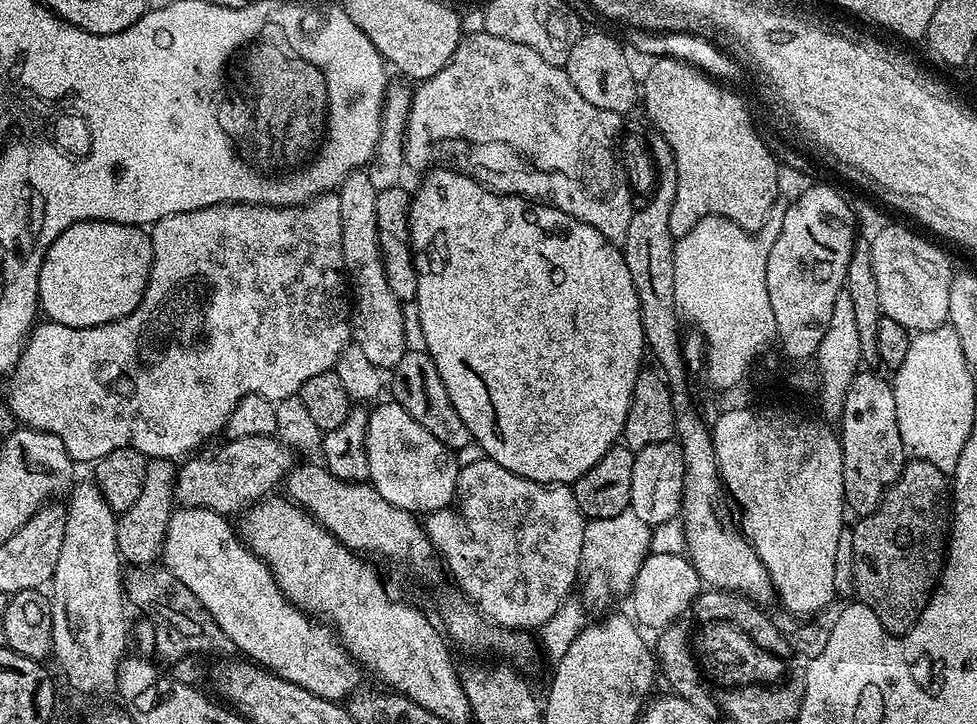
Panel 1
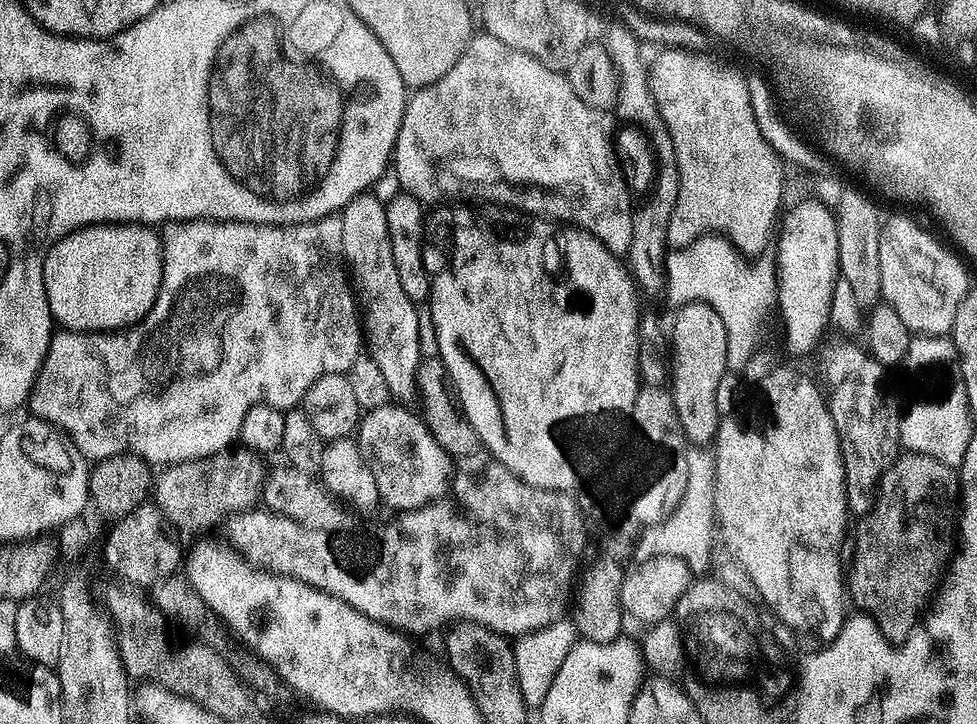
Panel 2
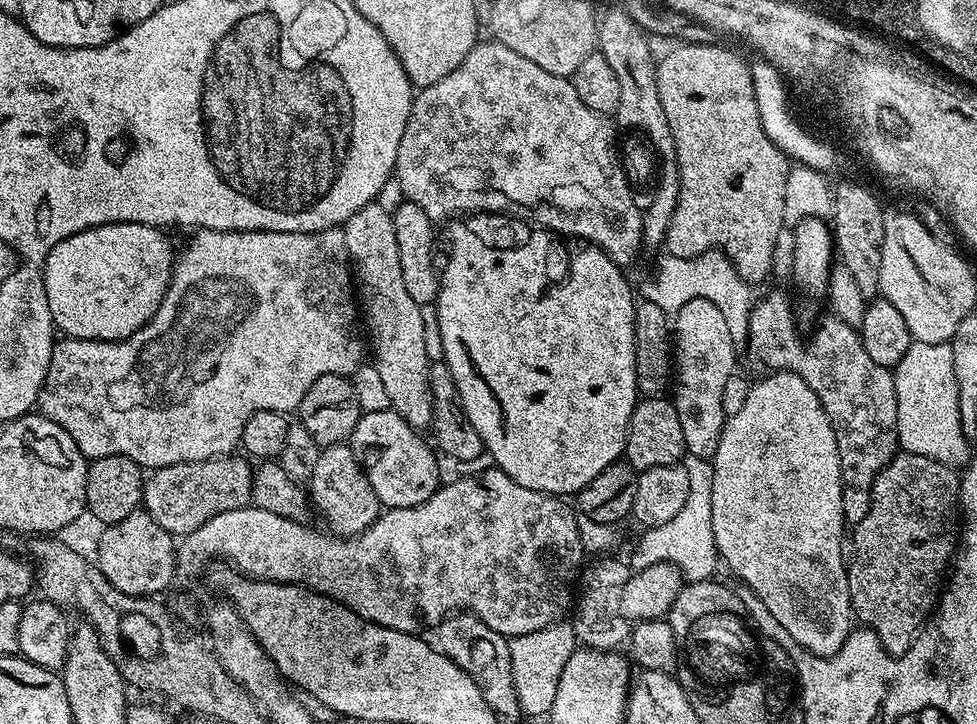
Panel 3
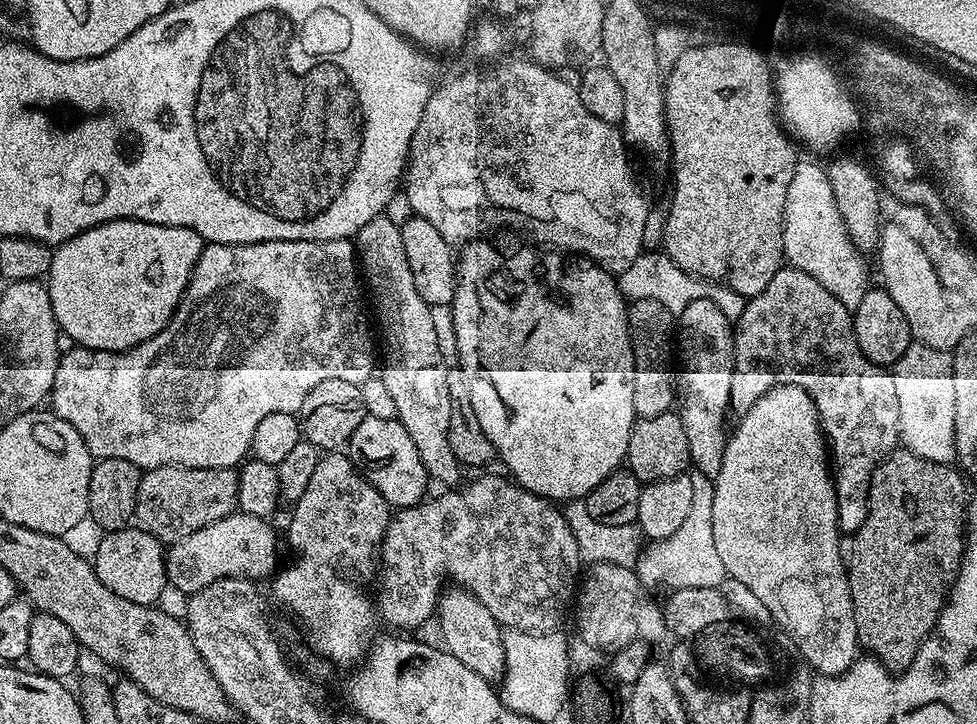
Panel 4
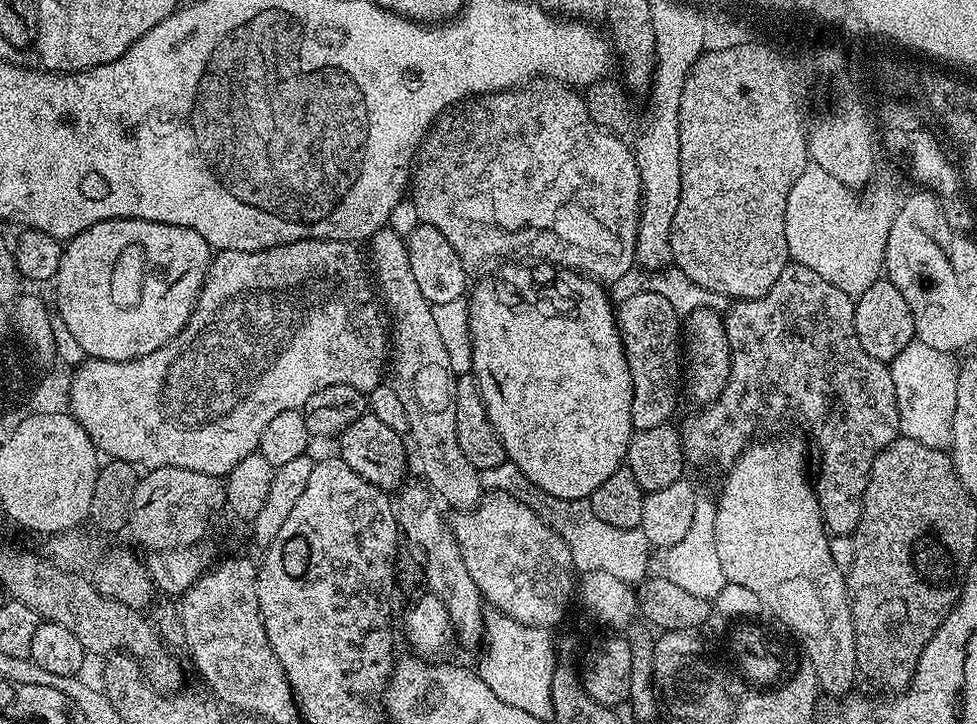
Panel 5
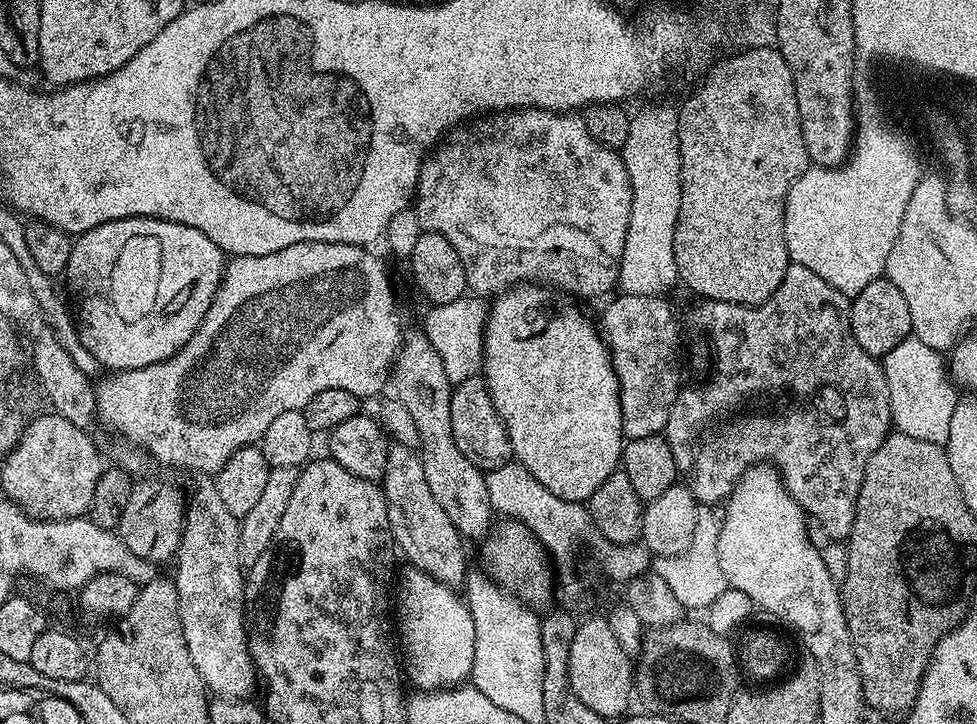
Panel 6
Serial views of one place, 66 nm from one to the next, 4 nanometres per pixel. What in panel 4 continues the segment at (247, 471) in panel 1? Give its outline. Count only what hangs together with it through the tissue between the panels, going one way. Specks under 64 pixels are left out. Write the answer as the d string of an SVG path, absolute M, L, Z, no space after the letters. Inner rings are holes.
M167 464L147 469L141 475L134 520L139 527L169 545L237 511L237 498L236 468L187 468L181 464Z

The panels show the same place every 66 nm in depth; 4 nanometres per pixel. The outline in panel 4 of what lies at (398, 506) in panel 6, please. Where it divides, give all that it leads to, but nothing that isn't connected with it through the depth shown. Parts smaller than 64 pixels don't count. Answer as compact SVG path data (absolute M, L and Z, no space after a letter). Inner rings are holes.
M459 586L445 587L438 601L438 620L439 616L440 636L447 652L484 680L499 682L504 679L504 632L494 614L478 602L473 592Z

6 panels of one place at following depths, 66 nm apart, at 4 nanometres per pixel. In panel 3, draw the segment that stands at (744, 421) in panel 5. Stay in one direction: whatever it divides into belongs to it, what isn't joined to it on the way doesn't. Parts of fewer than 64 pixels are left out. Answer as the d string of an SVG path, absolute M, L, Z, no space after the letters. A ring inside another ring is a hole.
M772 292L755 301L750 322L748 323L748 356L756 364L768 368L764 370L784 370L798 374L818 394L824 404L826 414L834 426L834 434L838 442L838 458L842 470L842 510L845 521L854 526L870 514L872 487L878 474L887 466L892 457L897 455L898 441L898 398L896 397L896 378L889 369L878 366L870 354L866 354L864 344L860 340L857 329L852 328L842 318L826 314L820 320L820 325L812 332L812 337L805 342L796 333L796 316L792 313L792 304L784 292Z

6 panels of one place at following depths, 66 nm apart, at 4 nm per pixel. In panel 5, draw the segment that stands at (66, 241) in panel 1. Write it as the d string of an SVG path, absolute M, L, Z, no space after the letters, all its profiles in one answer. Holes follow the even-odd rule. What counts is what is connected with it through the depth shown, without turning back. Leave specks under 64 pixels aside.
M103 220L98 222L94 226L90 226L86 230L82 230L82 234L73 236L71 240L64 244L64 253L62 254L62 262L58 266L56 275L54 277L54 285L56 284L56 308L54 304L55 315L58 315L66 322L67 329L74 334L75 340L82 346L85 357L93 360L109 360L110 362L126 362L127 360L137 360L142 358L142 354L150 354L153 350L158 350L166 342L170 342L170 338L174 338L182 329L186 326L186 322L190 318L190 314L194 310L194 306L198 302L200 297L200 291L204 289L204 279L208 273L209 266L212 265L212 257L214 255L214 249L208 245L206 238L202 238L202 234L198 234L194 230L189 228L183 228L182 226L170 226L169 224L163 224L162 222L150 222L149 220Z

